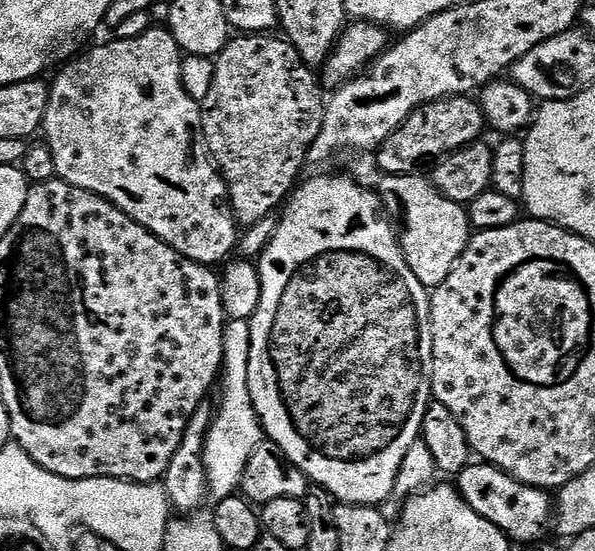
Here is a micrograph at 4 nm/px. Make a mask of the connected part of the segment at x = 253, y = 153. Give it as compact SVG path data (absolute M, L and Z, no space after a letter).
M235 36L228 41L225 49L214 59L215 75L213 76L213 85L209 88L205 102L211 105L211 111L206 111L201 127L202 133L207 133L207 146L210 157L213 159L218 171L223 175L223 180L227 184L227 197L231 207L231 213L234 214L236 223L240 227L246 228L257 224L263 218L270 218L286 203L289 195L294 191L297 183L300 181L299 173L303 166L308 165L307 149L317 140L321 132L323 123L323 112L325 109L325 90L317 77L316 71L304 62L303 57L297 52L297 48L282 37L271 38L275 36Z

